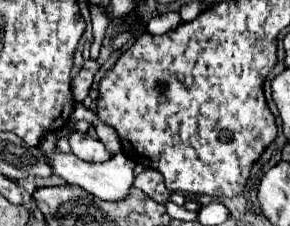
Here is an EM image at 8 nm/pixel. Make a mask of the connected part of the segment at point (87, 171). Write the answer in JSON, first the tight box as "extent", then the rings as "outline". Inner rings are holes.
{"extent":[40,134,134,200],"outline":[[[48,134],[46,140],[42,140],[40,144],[42,152],[46,152],[46,158],[50,160],[50,166],[54,168],[54,174],[62,176],[68,184],[76,184],[80,188],[84,188],[86,192],[90,192],[92,196],[100,198],[100,200],[122,200],[128,196],[130,188],[132,188],[132,182],[134,182],[134,162],[124,156],[122,152],[116,154],[112,160],[108,162],[102,162],[102,164],[94,164],[94,162],[84,162],[84,160],[78,160],[74,154],[62,154],[56,150],[56,136],[54,134]]]}

